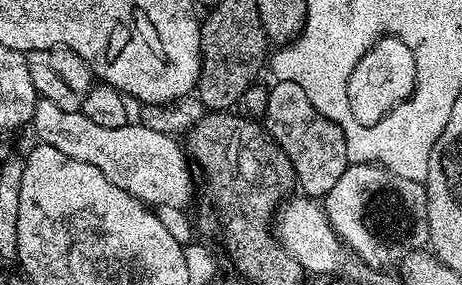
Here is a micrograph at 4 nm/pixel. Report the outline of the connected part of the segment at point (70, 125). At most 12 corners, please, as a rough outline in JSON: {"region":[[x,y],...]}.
{"region":[[36,102],[38,142],[101,169],[156,208],[188,206],[193,167],[176,136],[138,121],[93,125]]}

